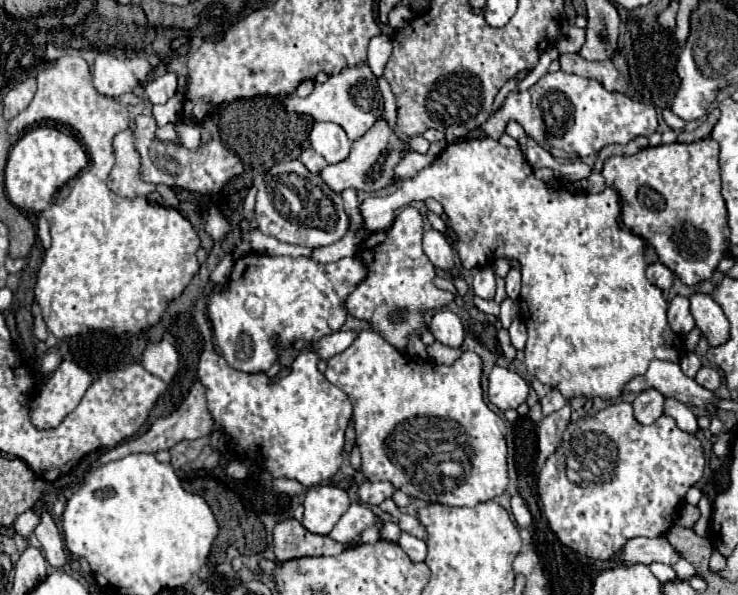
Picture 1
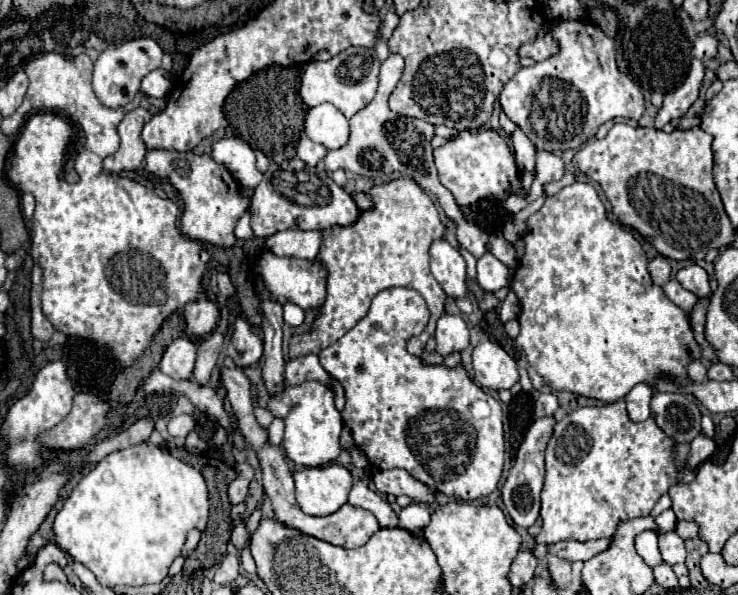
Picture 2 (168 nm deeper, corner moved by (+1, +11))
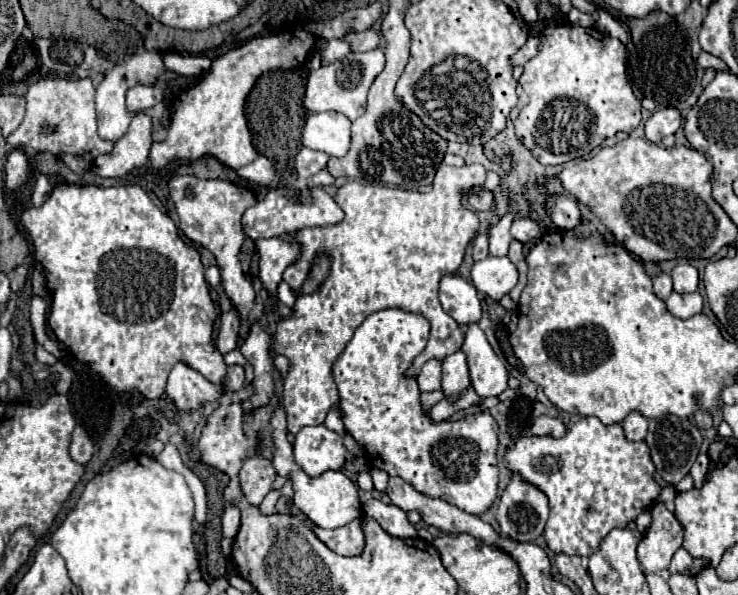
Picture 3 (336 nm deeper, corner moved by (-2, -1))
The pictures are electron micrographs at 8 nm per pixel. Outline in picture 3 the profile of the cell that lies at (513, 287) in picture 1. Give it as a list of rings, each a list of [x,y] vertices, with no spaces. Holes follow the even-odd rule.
[[[507,214],[503,216],[489,232],[489,252],[491,256],[507,256],[509,250],[509,242],[511,242],[511,234],[509,234],[509,226],[513,222],[515,214]]]

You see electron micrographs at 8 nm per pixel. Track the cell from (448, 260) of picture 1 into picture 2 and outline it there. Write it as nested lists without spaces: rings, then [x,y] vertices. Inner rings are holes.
[[[436,240],[430,248],[430,266],[432,276],[438,280],[442,290],[448,298],[458,300],[464,296],[470,296],[468,284],[466,284],[466,262],[462,254],[452,248],[446,240]]]

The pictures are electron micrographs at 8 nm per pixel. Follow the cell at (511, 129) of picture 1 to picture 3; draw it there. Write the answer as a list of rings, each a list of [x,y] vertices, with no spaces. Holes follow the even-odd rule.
[[[517,218],[510,229],[511,236],[523,244],[541,236],[541,224],[533,218]]]

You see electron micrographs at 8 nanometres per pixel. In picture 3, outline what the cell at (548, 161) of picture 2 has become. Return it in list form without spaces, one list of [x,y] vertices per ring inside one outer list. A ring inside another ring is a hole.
[[[553,194],[553,210],[549,216],[559,230],[567,230],[577,224],[581,212],[577,208],[577,202],[567,194]]]

